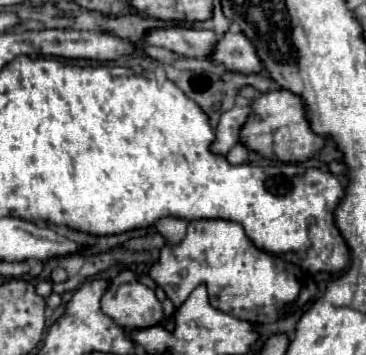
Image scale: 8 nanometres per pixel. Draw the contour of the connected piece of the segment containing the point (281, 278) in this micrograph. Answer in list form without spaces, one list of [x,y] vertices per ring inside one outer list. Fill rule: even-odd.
[[[192,220],[186,238],[176,246],[164,246],[150,272],[154,272],[154,282],[164,288],[174,308],[180,308],[190,292],[204,282],[212,308],[256,324],[286,318],[286,306],[296,302],[302,288],[300,270],[290,270],[274,254],[258,250],[246,238],[244,228],[228,220]]]

